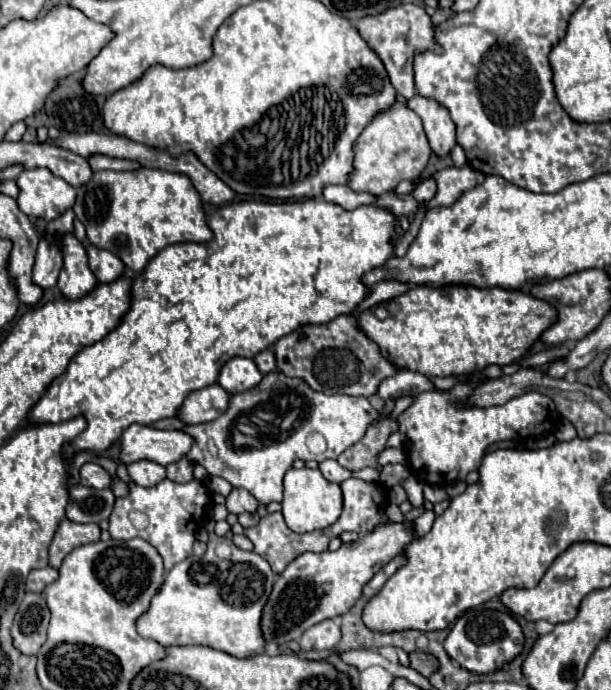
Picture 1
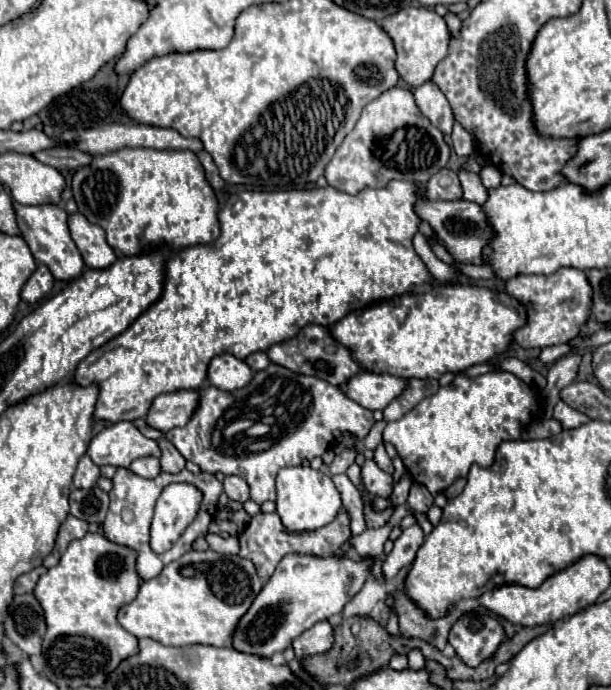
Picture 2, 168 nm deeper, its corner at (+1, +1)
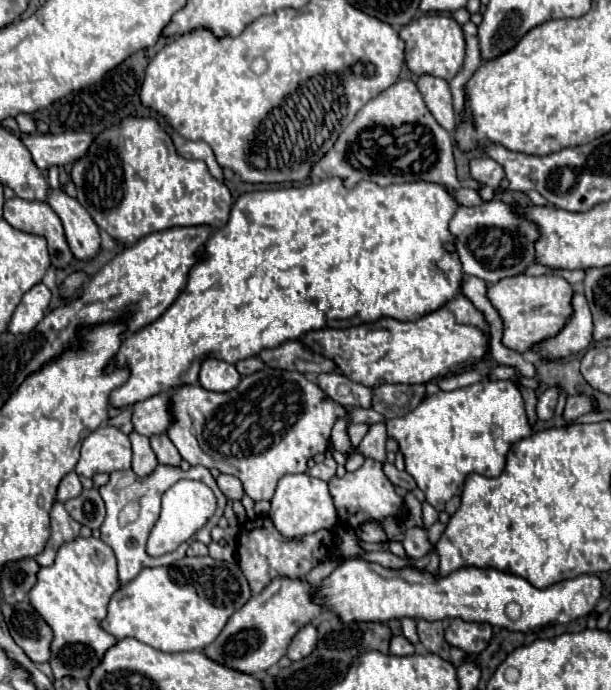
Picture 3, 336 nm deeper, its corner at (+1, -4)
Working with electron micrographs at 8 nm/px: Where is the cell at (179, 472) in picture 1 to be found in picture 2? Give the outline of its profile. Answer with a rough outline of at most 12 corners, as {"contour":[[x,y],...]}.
{"contour":[[158,439],[162,471],[180,473],[186,459],[168,439]]}

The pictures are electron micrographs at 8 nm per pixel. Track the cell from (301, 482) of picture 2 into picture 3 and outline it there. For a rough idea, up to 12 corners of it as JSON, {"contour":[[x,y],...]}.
{"contour":[[288,474],[268,516],[286,538],[332,530],[328,484]]}

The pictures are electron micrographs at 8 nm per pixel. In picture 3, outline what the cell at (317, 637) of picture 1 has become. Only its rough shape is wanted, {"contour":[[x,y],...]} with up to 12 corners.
{"contour":[[312,624],[298,630],[288,646],[290,660],[312,654],[318,632]]}

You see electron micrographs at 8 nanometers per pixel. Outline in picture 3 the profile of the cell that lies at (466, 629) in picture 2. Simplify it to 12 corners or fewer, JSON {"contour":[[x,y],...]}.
{"contour":[[454,618],[446,642],[480,654],[492,638],[490,624]]}

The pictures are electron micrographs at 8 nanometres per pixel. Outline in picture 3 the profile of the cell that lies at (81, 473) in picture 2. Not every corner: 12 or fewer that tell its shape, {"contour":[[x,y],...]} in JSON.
{"contour":[[78,474],[62,478],[56,492],[58,502],[76,498],[82,492]]}

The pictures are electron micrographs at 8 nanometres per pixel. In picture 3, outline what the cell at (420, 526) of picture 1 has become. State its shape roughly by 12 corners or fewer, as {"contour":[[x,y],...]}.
{"contour":[[406,530],[402,544],[414,560],[434,550],[426,530]]}

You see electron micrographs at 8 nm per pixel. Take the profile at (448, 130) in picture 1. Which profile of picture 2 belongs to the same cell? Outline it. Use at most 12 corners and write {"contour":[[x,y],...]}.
{"contour":[[430,81],[412,91],[420,113],[450,135],[454,115]]}

